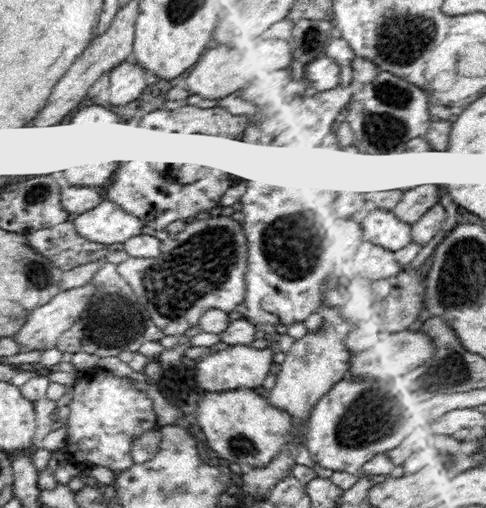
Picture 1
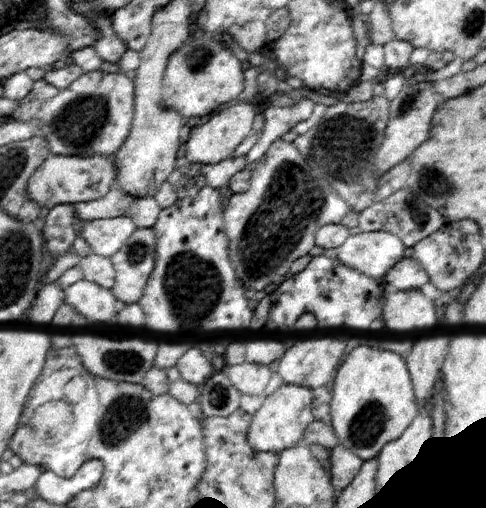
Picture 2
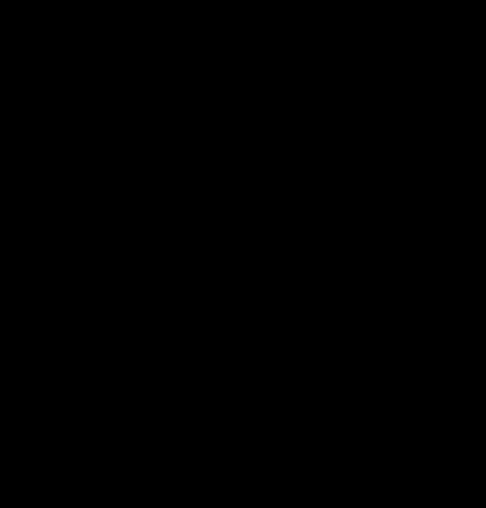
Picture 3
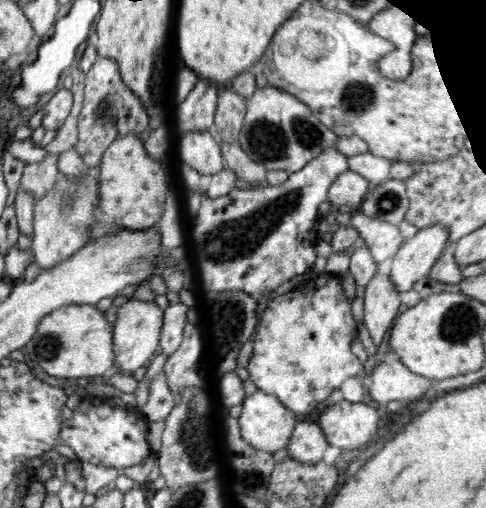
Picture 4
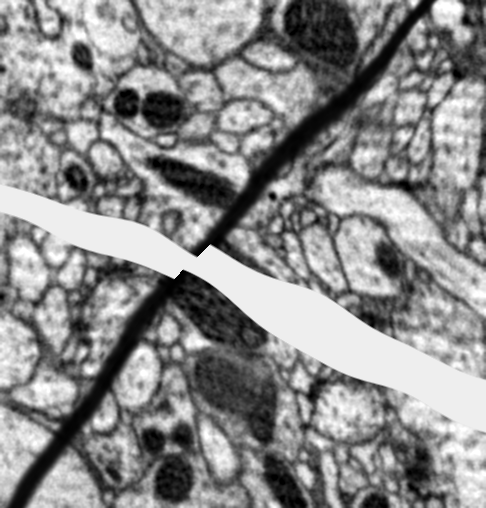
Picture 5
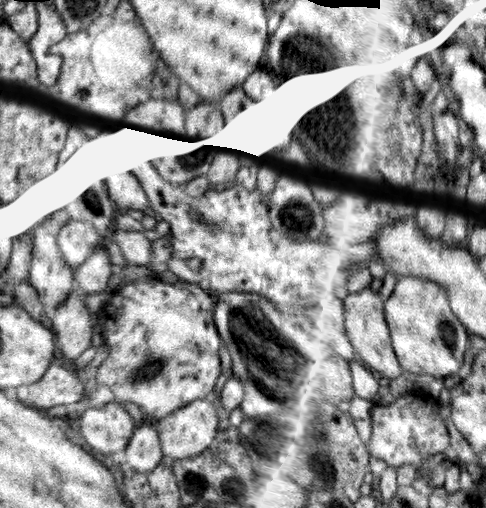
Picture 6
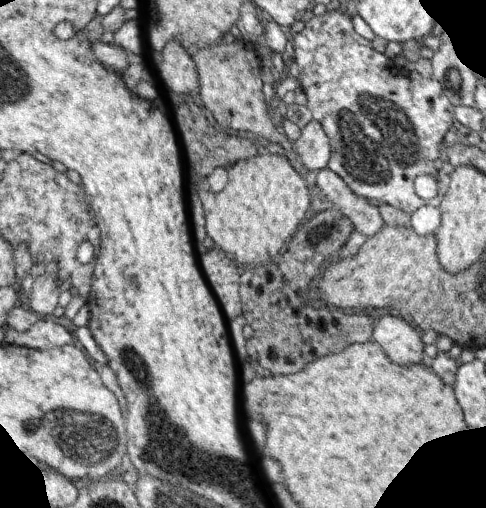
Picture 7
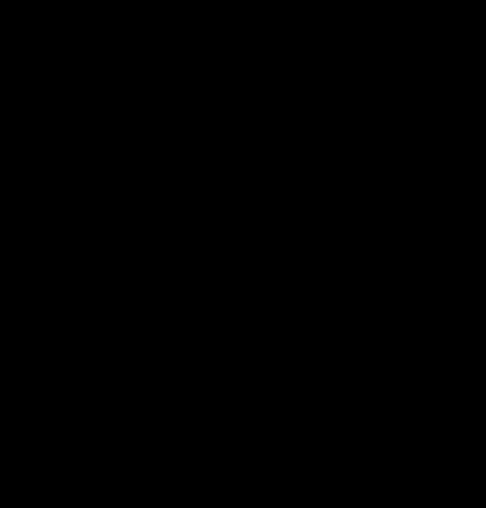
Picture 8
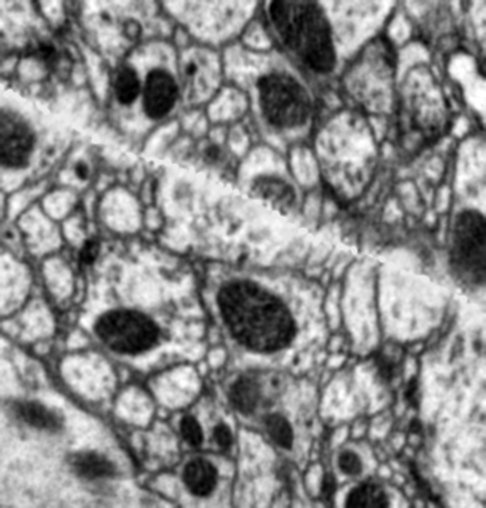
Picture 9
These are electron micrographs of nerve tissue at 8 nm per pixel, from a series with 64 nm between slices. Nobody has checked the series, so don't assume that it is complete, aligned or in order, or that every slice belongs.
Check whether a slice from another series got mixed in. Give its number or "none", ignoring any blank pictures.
7

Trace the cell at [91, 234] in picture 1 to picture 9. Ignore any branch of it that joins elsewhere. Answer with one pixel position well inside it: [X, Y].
[178, 389]

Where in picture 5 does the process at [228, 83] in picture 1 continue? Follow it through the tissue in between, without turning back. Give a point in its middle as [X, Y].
[52, 314]

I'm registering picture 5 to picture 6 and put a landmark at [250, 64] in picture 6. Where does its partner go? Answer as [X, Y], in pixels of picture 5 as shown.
[247, 37]

